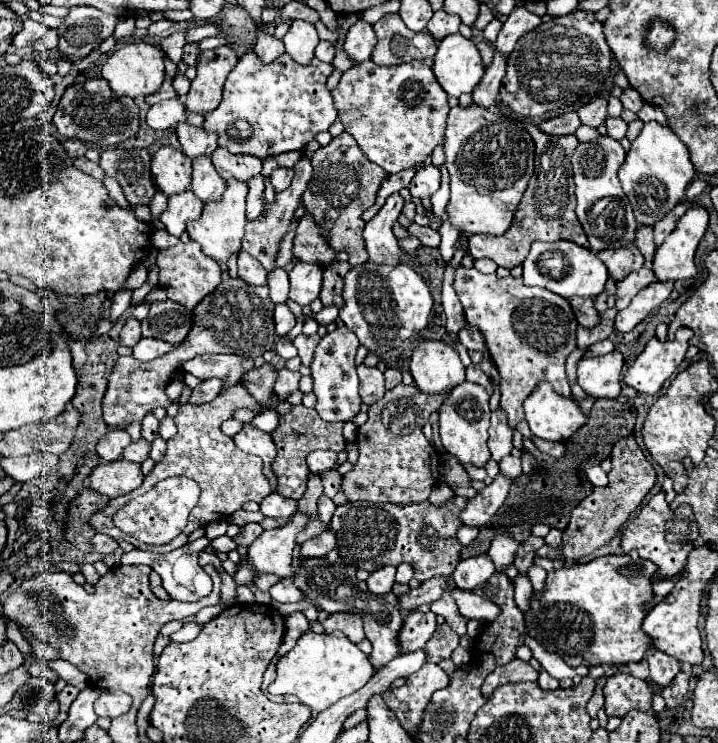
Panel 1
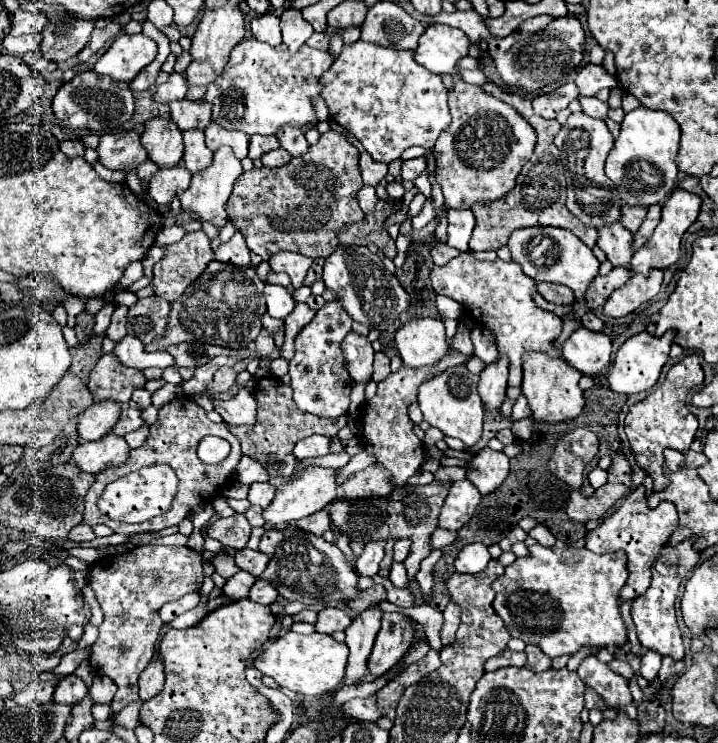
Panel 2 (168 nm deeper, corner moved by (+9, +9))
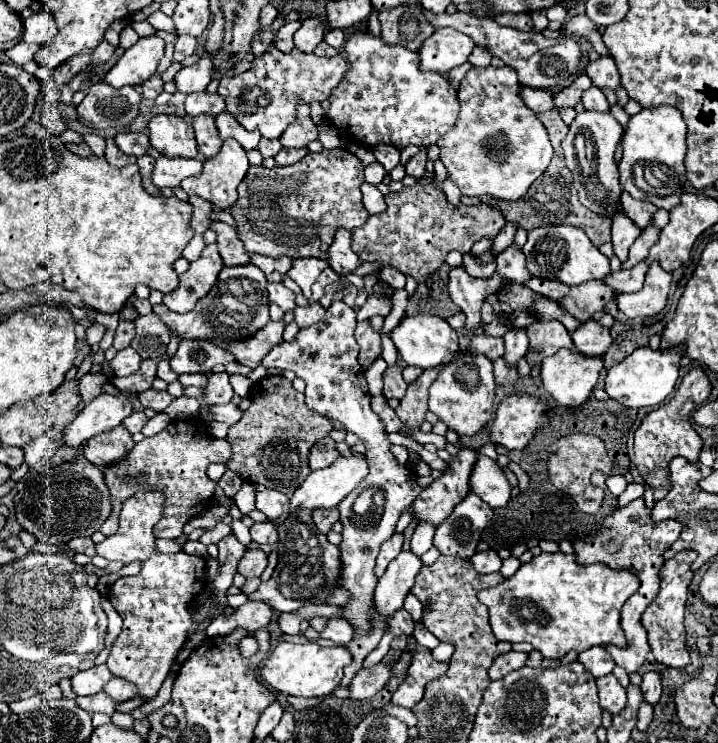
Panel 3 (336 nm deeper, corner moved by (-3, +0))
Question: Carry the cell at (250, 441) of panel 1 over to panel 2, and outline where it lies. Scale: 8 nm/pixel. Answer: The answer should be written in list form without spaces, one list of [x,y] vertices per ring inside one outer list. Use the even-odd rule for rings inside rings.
[[[240,389],[230,401],[214,401],[214,405],[228,425],[256,425],[256,399],[248,389]]]

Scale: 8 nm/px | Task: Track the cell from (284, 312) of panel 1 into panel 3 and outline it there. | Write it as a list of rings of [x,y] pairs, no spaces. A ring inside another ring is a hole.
[[[280,282],[280,284],[270,284],[270,286],[268,286],[268,298],[270,298],[272,302],[276,302],[284,312],[296,308],[294,292],[292,292],[290,288],[286,288],[282,282]]]

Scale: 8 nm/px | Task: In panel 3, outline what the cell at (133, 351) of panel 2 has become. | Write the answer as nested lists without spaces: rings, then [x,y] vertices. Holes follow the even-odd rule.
[[[124,348],[108,362],[108,366],[114,376],[130,376],[140,368],[140,356],[134,348]]]

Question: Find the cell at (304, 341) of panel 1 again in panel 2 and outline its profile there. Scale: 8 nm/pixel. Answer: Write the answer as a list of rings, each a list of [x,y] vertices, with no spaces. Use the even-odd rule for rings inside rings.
[[[296,303],[294,311],[286,317],[286,337],[284,337],[284,349],[280,353],[284,359],[292,359],[296,333],[300,333],[300,329],[304,329],[304,325],[308,325],[308,321],[312,321],[314,313],[316,311],[310,309],[306,303]]]

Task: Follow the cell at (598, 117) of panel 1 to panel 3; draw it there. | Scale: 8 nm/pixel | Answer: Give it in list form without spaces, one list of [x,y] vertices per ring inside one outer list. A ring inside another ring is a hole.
[[[604,54],[598,60],[588,62],[586,74],[590,76],[592,84],[598,88],[612,88],[614,90],[616,86],[620,86],[620,74],[618,74],[618,68],[616,68],[614,58],[610,54]]]

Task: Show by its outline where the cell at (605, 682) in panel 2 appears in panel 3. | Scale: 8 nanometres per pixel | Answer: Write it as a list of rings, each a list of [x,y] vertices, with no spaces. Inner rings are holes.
[[[614,674],[598,678],[596,685],[602,710],[608,710],[614,716],[614,714],[618,714],[626,706],[626,690],[618,684]]]

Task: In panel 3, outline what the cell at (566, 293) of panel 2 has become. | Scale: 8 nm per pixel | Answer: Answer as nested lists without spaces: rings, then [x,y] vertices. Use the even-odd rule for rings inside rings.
[[[532,276],[528,282],[524,282],[524,286],[534,290],[536,294],[548,296],[548,298],[552,298],[556,302],[568,294],[568,286],[564,286],[562,282],[556,282],[556,280],[542,280],[542,278]]]

